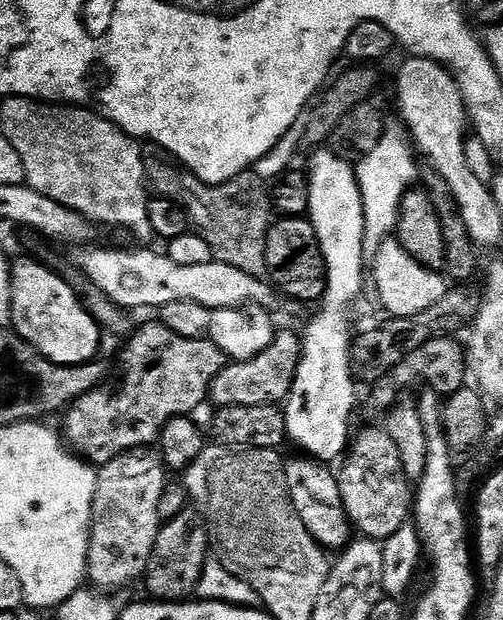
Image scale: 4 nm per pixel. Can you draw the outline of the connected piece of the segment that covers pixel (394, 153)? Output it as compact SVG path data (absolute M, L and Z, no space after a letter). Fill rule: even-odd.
M396 124L386 126L379 145L369 155L362 157L355 169L363 199L364 239L366 246L369 247L380 246L396 230L402 197L407 189L416 184L417 167L410 144L405 138L407 131L402 124Z

